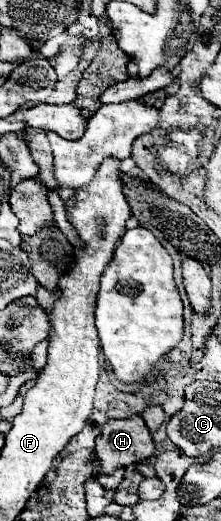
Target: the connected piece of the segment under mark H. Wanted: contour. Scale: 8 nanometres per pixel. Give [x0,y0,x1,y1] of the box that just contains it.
[89,416,155,474]

